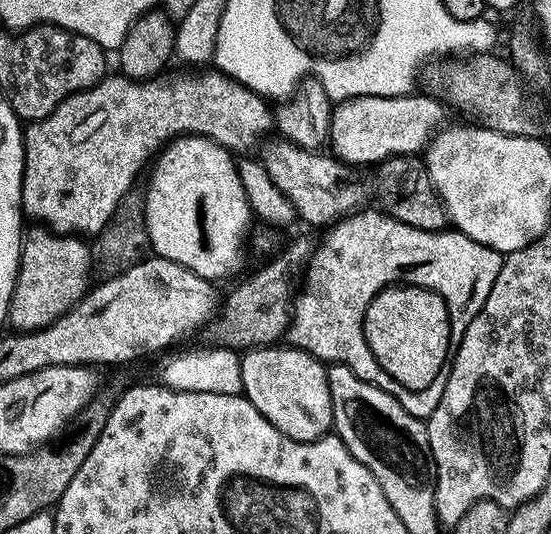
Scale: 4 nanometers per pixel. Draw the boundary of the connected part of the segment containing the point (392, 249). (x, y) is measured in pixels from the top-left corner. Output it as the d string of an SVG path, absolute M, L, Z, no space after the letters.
M360 210L338 221L328 231L332 232L324 238L323 245L319 244L314 249L314 255L305 268L307 285L304 286L303 293L300 296L298 293L293 300L290 327L286 332L285 340L290 347L307 351L328 365L344 364L346 368L353 370L353 374L357 374L359 380L369 382L373 386L393 394L393 398L397 398L397 402L401 402L401 406L405 406L405 410L409 410L409 414L426 418L433 414L433 410L437 410L437 406L445 394L445 384L425 384L425 388L429 388L433 392L409 394L407 390L403 390L395 382L391 382L375 366L375 362L371 358L373 346L365 344L365 310L368 309L368 303L376 297L381 289L385 289L391 284L401 286L401 290L411 290L415 286L433 290L435 294L441 296L439 300L447 312L447 318L453 322L453 328L457 332L457 342L460 343L469 322L473 322L473 318L481 310L481 306L485 306L485 298L489 298L489 290L493 290L493 282L497 282L497 274L503 265L504 253L474 241L463 232L456 230L426 232L398 221L383 210L367 211Z

